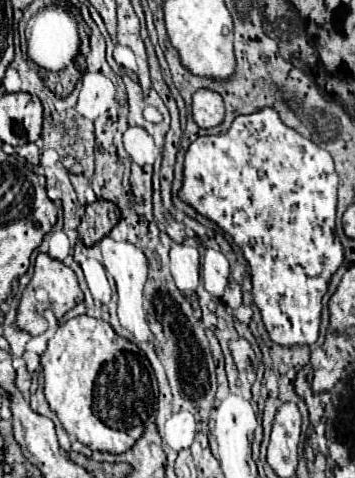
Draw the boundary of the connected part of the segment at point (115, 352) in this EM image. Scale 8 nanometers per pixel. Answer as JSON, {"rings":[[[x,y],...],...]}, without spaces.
{"rings":[[[76,316],[60,324],[58,332],[48,340],[46,352],[40,356],[42,374],[44,374],[44,392],[50,408],[58,414],[64,430],[76,436],[82,444],[92,450],[120,454],[130,450],[142,436],[146,424],[154,422],[156,414],[156,376],[144,352],[130,340],[118,336],[108,322]]]}

